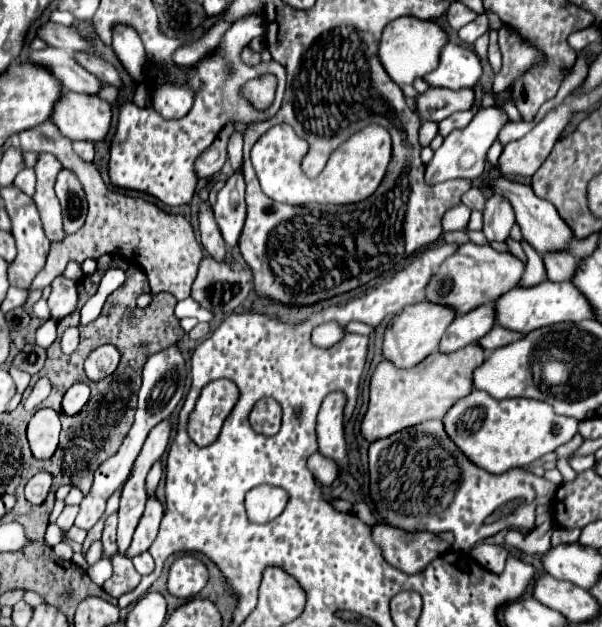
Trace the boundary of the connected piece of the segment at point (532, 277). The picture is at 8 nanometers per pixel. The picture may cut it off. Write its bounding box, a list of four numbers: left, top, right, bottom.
[519,242,547,286]

